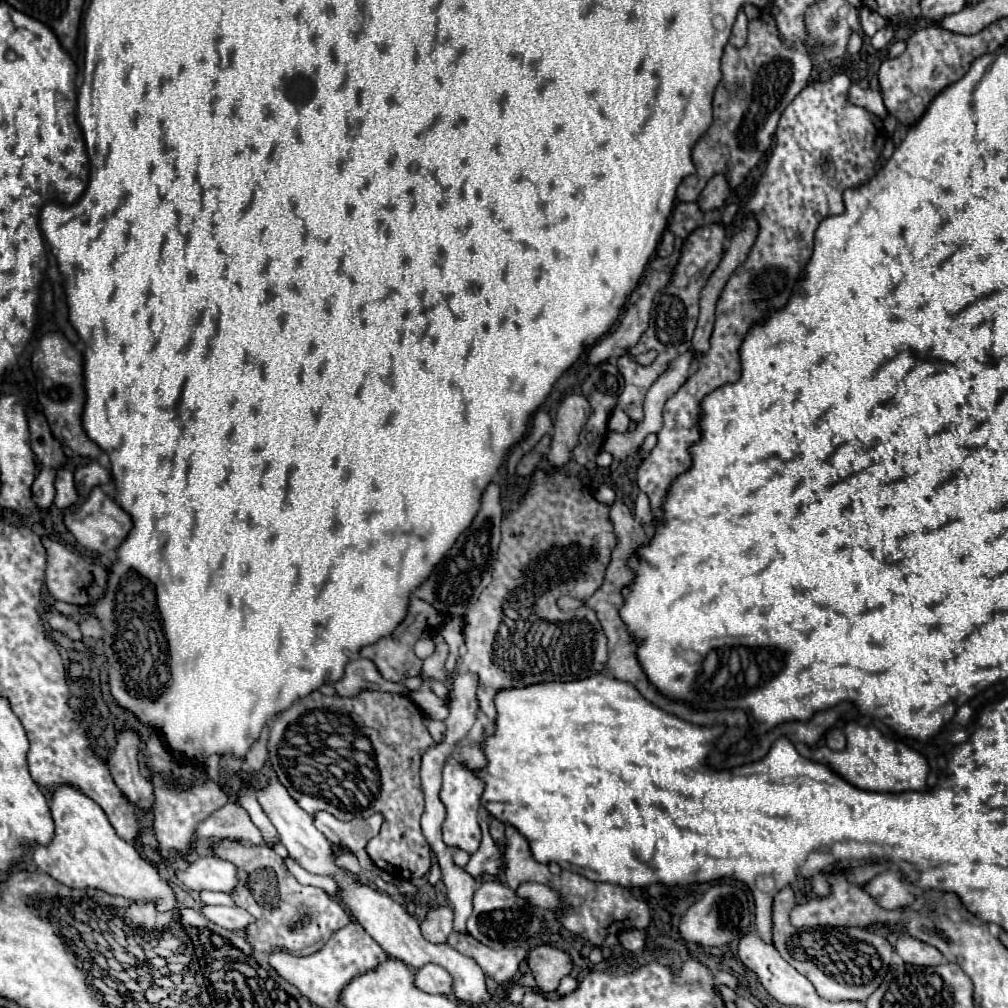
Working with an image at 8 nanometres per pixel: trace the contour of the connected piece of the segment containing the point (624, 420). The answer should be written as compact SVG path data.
M615 408L615 412L609 418L609 430L611 432L627 432L629 428L631 428L629 416L621 408Z

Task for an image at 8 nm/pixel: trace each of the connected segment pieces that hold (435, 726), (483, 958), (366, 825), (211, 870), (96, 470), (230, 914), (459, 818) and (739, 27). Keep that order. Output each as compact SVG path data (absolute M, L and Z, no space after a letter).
M424 718L424 724L426 725L429 733L436 742L441 742L441 740L443 740L443 735L446 730L443 721L436 721L429 718Z
M451 932L447 942L455 946L461 954L471 956L483 970L485 974L495 980L497 984L505 984L513 980L513 976L519 970L521 960L525 960L527 952L523 948L505 948L505 950L493 950L479 940L475 940L471 934L459 934Z
M319 810L313 814L313 824L317 830L321 830L329 842L333 842L335 846L347 846L357 858L359 864L367 870L377 870L373 860L367 856L365 852L365 844L379 834L379 828L383 824L383 816L377 812L369 818L357 816L349 822L337 820L333 814Z
M199 856L185 870L175 870L175 876L189 890L215 890L215 892L231 892L237 884L235 866L227 860L215 856Z
M91 462L91 464L87 464L87 466L83 466L83 468L79 468L79 470L75 472L75 486L77 486L77 490L79 490L81 500L89 498L89 494L91 494L91 490L93 490L95 486L107 484L107 482L111 482L111 480L113 480L111 474L109 474L103 466L99 466L97 462Z
M205 904L203 906L203 916L227 930L237 930L237 932L243 932L245 926L249 922L253 922L253 916L249 912L245 912L243 908L239 906L209 906Z
M469 742L467 746L461 748L461 752L443 768L443 786L441 786L441 802L447 810L447 818L443 822L443 842L449 848L461 848L469 854L477 852L479 844L481 844L481 830L479 830L479 820L477 820L477 812L479 812L479 804L481 804L481 796L485 790L485 784L473 774L473 770L483 768L485 766L485 754L479 746L479 742Z
M741 10L741 12L737 14L735 24L733 24L733 32L731 32L729 42L731 42L733 46L743 46L743 44L745 44L745 38L747 38L747 16L745 16L745 12Z

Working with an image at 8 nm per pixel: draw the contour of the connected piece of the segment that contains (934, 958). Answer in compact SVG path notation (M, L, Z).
M909 934L899 936L895 950L907 964L939 966L943 962L943 954L937 948L933 948L925 942L917 942L915 938L909 938Z

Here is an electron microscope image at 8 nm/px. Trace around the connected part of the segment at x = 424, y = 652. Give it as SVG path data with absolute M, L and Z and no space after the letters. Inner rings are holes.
M421 638L417 644L415 644L415 654L419 656L419 658L425 658L425 656L429 656L429 654L433 654L433 650L435 650L435 644L433 644L433 640L431 638Z

